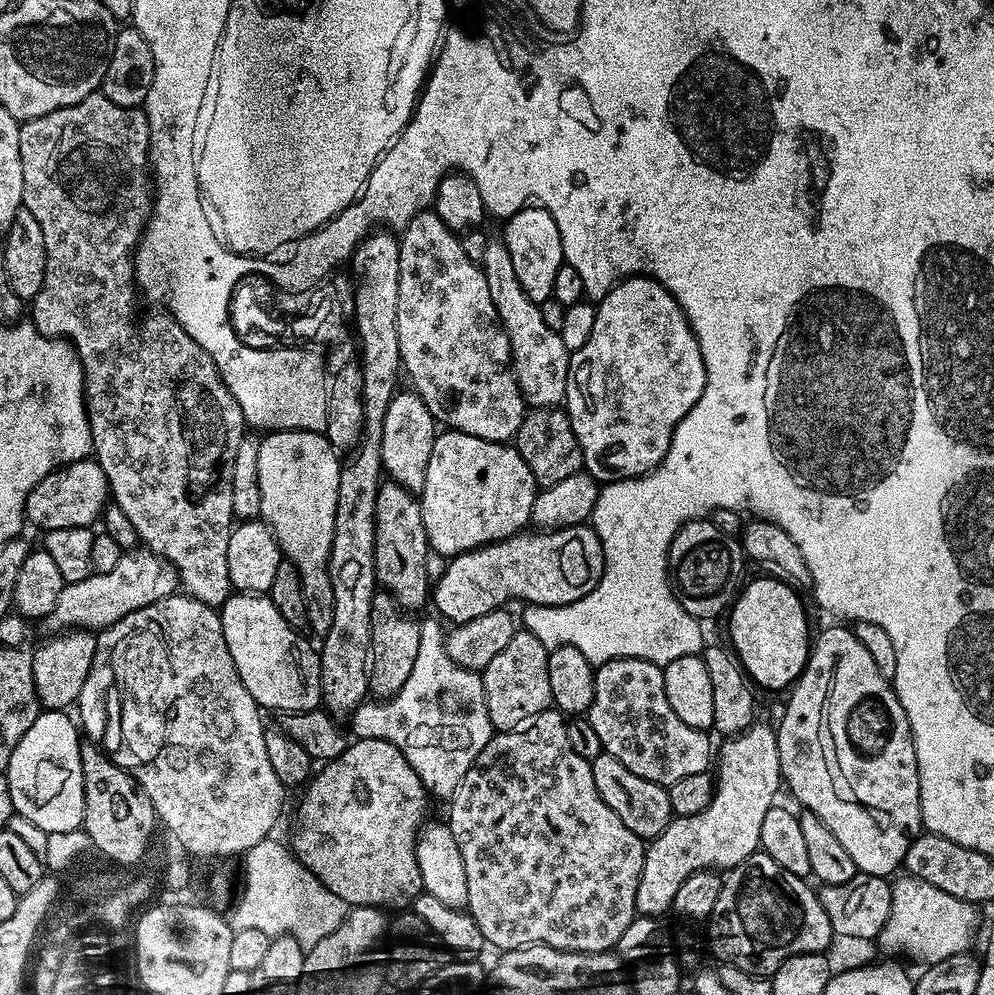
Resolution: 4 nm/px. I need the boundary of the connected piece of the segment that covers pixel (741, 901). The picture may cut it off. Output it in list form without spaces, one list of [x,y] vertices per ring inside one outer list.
[[[758,850],[753,856],[730,869],[723,877],[723,882],[710,917],[712,948],[716,951],[717,961],[733,964],[755,976],[771,977],[778,970],[778,966],[782,966],[782,962],[786,962],[786,958],[794,954],[829,951],[828,947],[834,941],[830,918],[826,918],[826,910],[819,895],[814,888],[812,892],[805,877],[782,870],[782,866],[774,862],[774,858],[770,858],[763,850]]]

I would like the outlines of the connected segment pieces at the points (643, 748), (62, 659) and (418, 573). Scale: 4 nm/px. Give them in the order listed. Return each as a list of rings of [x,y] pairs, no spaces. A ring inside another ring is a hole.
[[[621,656],[599,665],[595,673],[594,702],[588,707],[586,719],[594,726],[607,755],[618,758],[626,770],[634,770],[634,774],[665,786],[686,778],[686,774],[709,771],[714,760],[714,744],[712,748],[707,731],[686,726],[670,710],[661,665]]]
[[[65,630],[47,637],[44,645],[32,654],[34,666],[34,690],[41,705],[48,710],[68,710],[79,701],[84,688],[89,687],[88,678],[98,659],[97,637],[88,630]]]
[[[385,479],[378,490],[374,522],[374,570],[377,585],[389,592],[406,610],[416,610],[412,608],[420,608],[424,603],[427,605],[430,600],[430,577],[426,570],[426,558],[430,549],[417,493],[398,486],[398,482]]]

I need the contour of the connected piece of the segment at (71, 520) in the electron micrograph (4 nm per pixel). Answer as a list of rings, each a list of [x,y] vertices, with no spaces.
[[[95,459],[76,460],[55,472],[46,474],[26,498],[24,515],[29,525],[37,524],[40,530],[62,530],[63,528],[87,528],[101,519],[109,503],[108,479]]]

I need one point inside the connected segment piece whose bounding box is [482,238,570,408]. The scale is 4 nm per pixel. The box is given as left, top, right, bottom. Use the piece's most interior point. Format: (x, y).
(540, 361)

